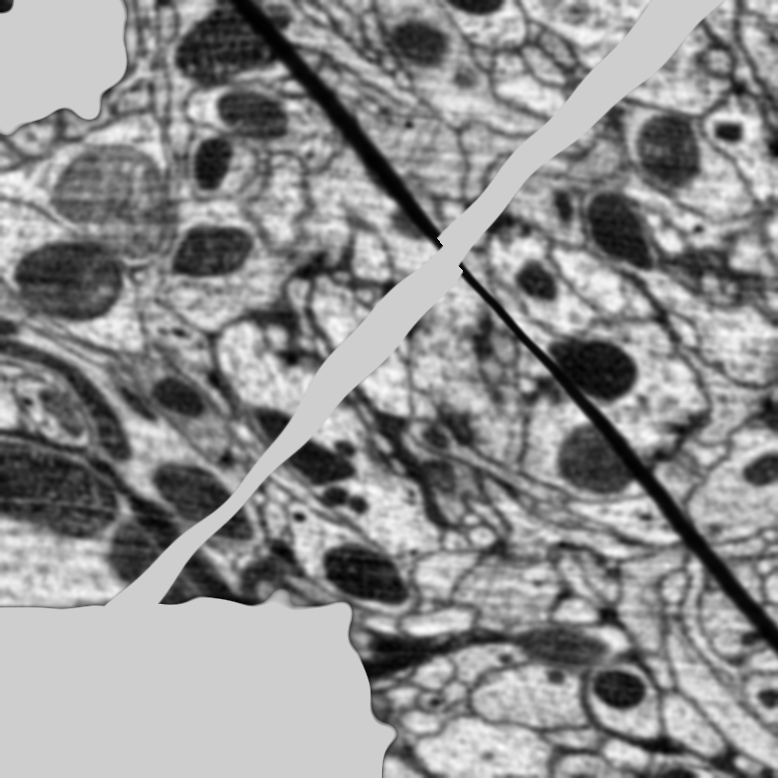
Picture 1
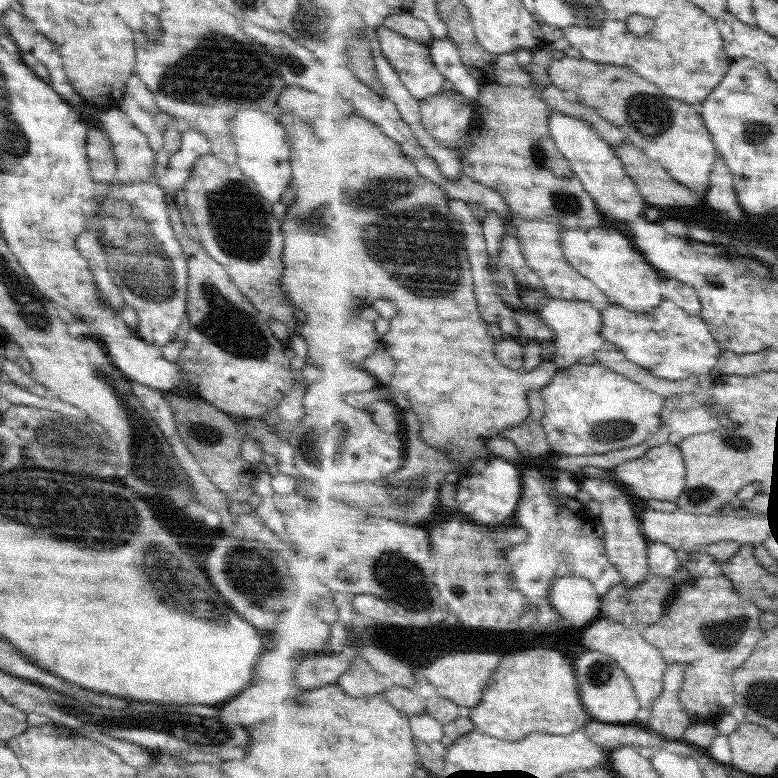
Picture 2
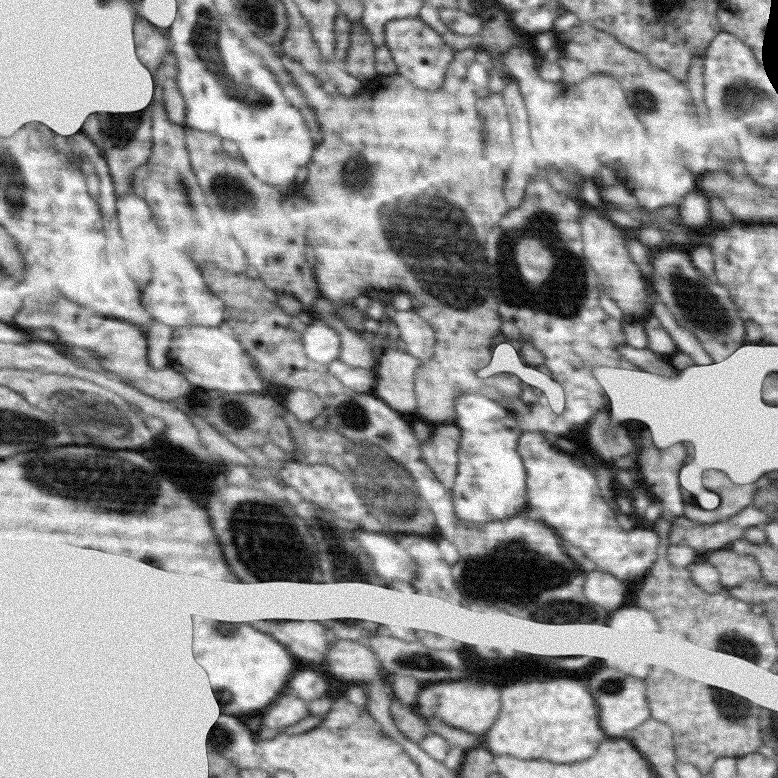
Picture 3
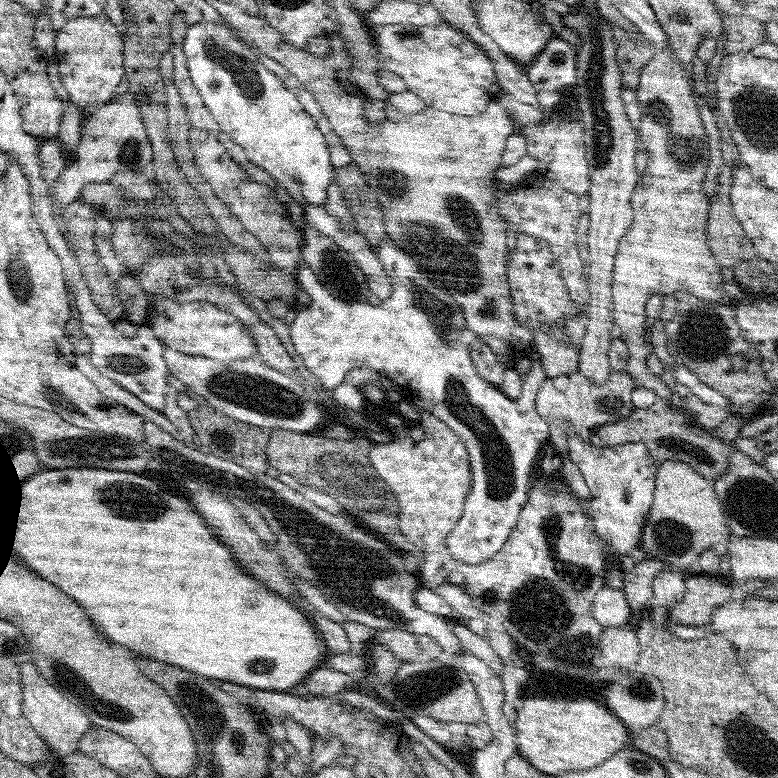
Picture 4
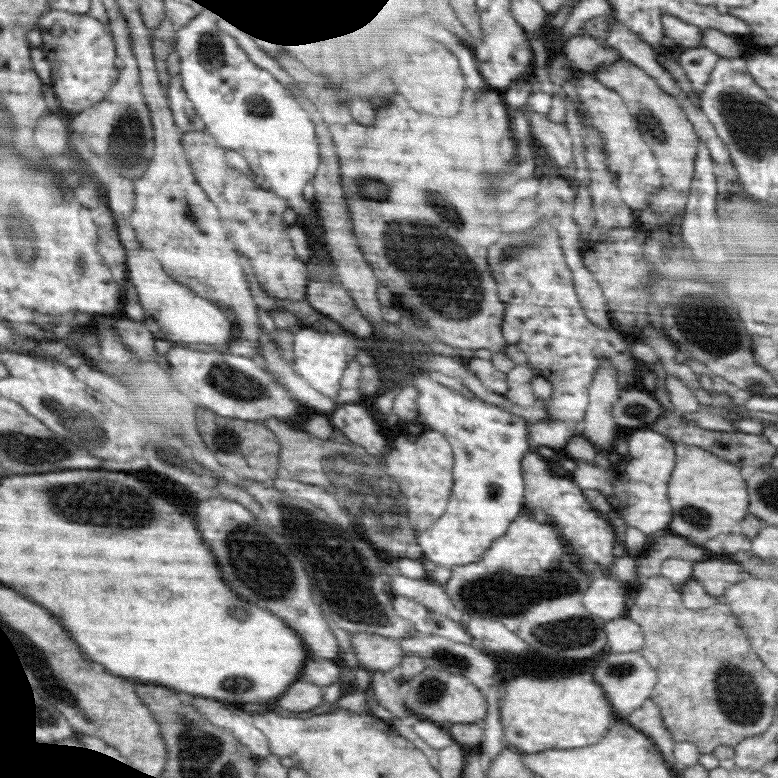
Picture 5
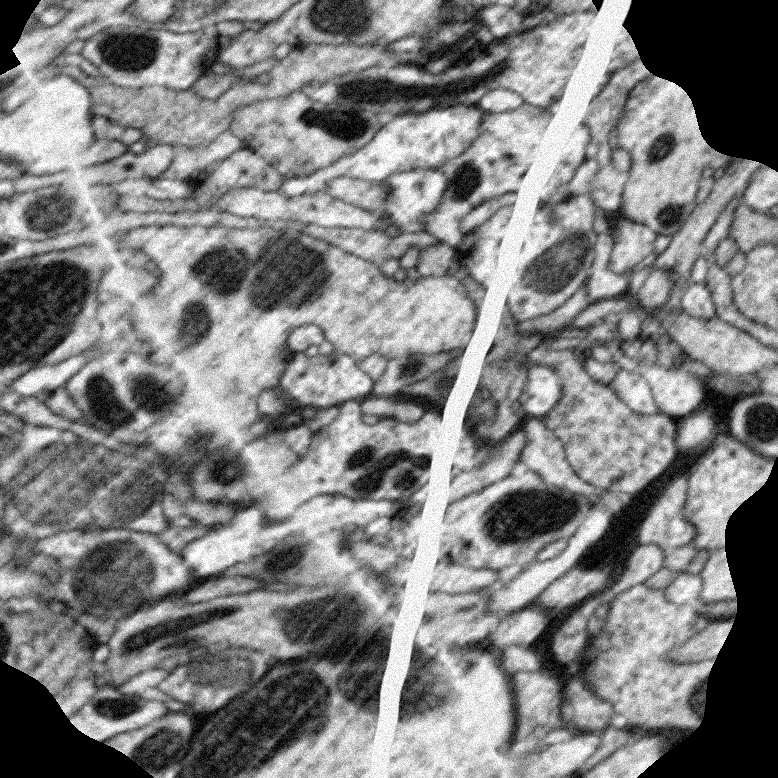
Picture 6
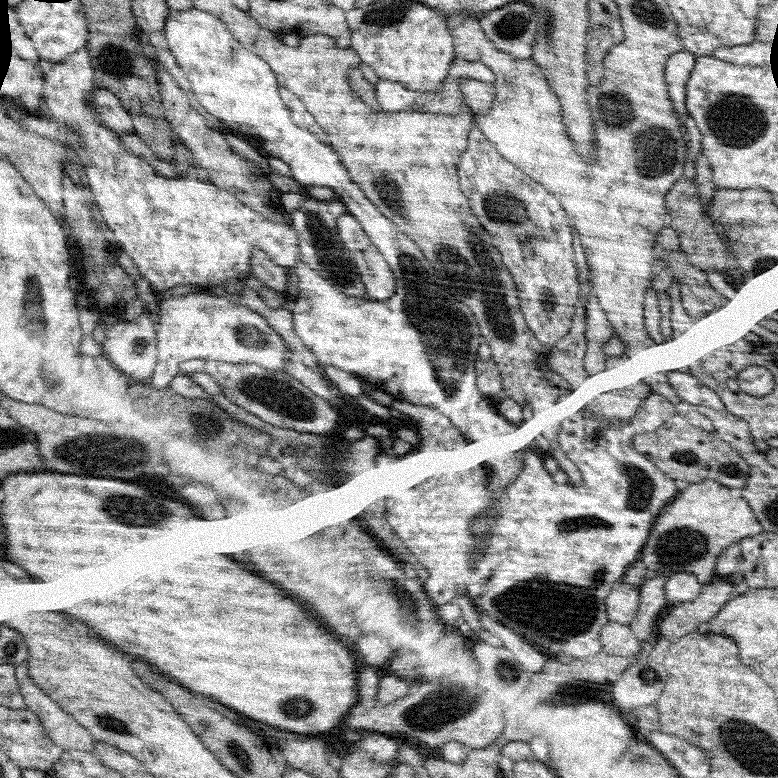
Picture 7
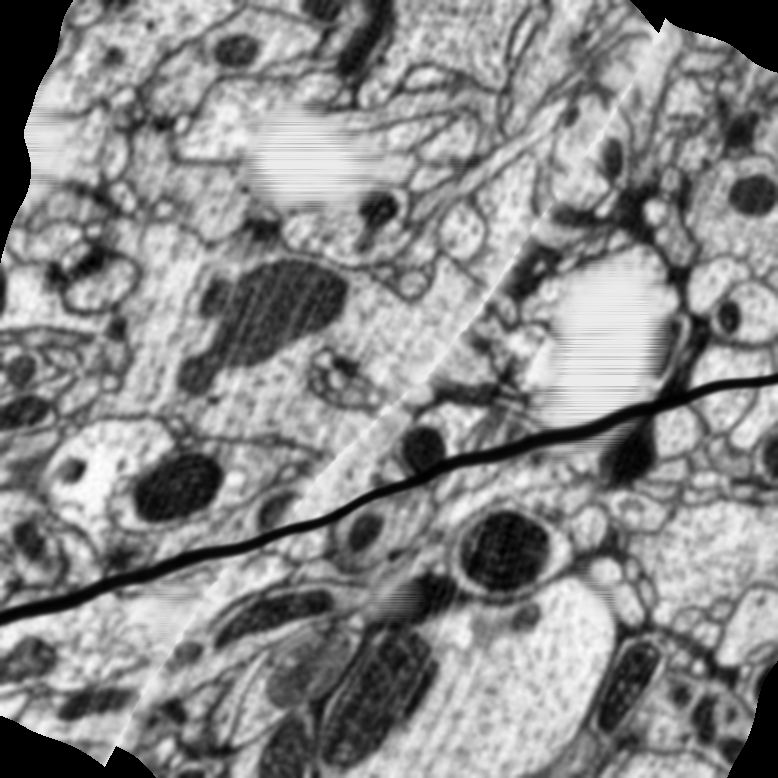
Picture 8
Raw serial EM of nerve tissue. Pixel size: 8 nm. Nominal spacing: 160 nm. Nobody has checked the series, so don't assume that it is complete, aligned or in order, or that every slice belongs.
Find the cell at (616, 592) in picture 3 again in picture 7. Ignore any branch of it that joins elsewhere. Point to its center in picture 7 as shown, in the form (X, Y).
(622, 603)

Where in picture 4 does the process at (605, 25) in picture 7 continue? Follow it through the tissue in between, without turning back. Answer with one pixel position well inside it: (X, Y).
(633, 53)

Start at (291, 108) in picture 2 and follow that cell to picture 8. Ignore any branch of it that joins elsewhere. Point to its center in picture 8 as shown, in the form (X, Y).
(82, 393)

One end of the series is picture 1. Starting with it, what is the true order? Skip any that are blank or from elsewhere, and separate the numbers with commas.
1, 6, 2, 8, 3, 5, 4, 7

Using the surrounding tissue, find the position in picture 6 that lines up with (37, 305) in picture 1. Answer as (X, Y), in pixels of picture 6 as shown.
(117, 618)

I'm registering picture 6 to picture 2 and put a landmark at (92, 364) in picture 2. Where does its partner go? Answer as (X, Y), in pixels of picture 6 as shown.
(165, 596)

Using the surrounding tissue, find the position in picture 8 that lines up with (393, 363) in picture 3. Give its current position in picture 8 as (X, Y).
(381, 392)

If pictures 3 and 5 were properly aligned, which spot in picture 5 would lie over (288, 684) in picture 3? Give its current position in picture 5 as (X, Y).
(285, 670)

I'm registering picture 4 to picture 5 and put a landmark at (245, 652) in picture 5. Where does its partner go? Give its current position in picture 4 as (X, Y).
(250, 638)

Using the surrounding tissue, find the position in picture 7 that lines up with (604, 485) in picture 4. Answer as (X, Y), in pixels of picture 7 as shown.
(620, 497)

